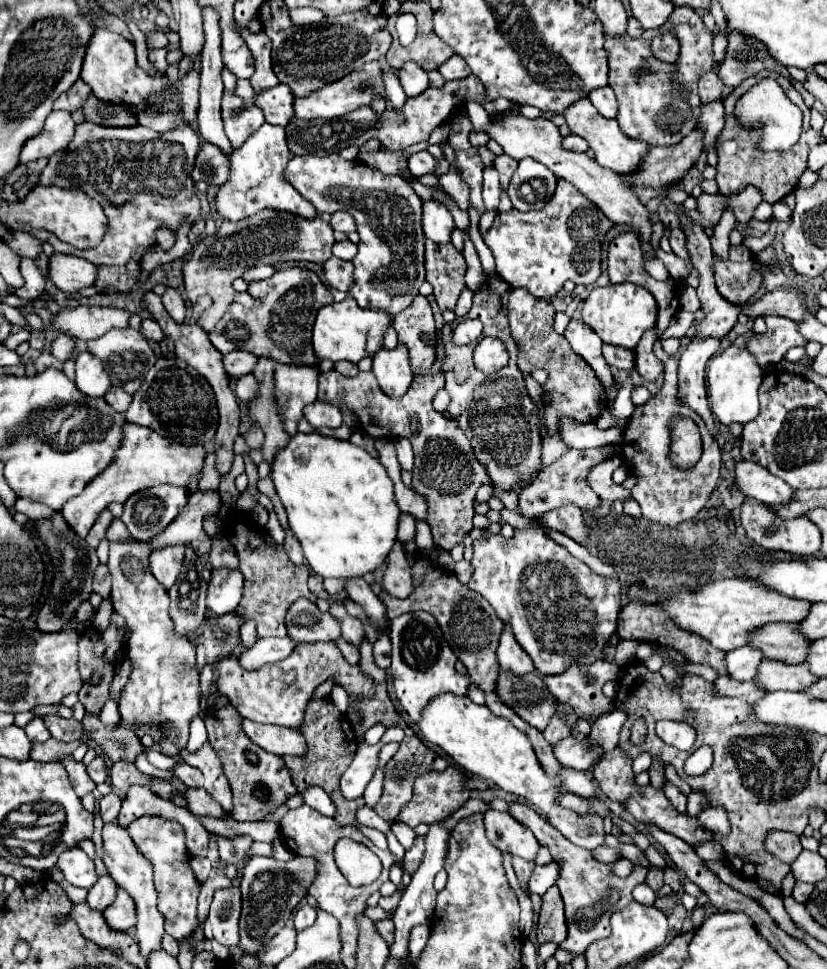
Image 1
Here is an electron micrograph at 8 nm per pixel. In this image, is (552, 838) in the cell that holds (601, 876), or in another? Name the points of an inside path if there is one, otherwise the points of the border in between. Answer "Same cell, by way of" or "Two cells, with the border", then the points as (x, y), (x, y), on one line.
Same cell, by way of (577, 859)

